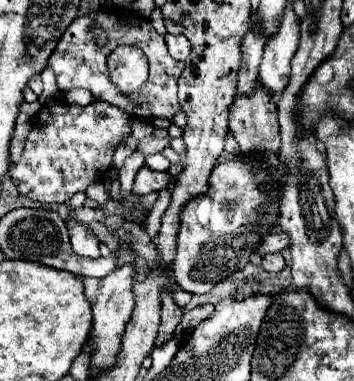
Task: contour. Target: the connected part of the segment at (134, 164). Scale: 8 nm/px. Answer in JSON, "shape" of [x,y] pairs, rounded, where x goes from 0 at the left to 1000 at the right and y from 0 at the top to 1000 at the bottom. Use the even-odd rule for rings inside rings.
{"shape":[[[376,402],[336,449],[336,480],[342,480],[342,528],[353,528],[376,507],[376,470],[393,449],[393,438],[410,428],[410,417],[393,402]]]}

